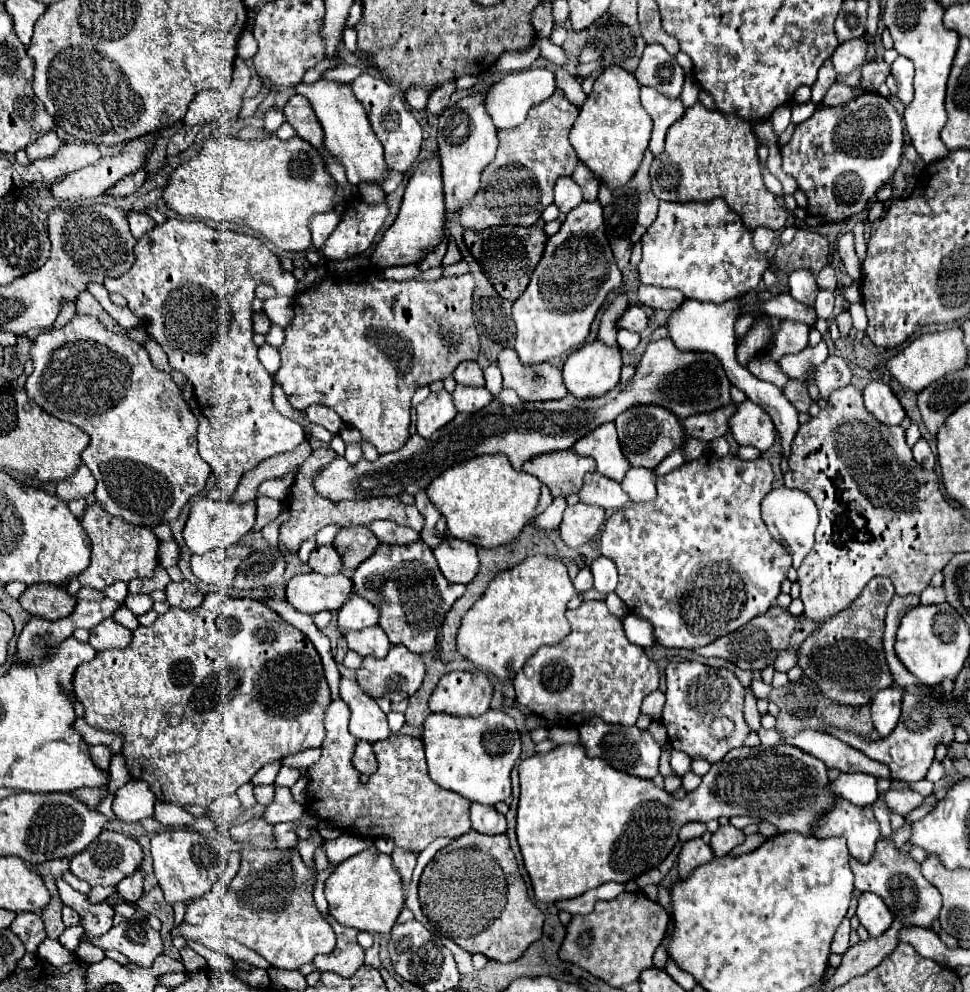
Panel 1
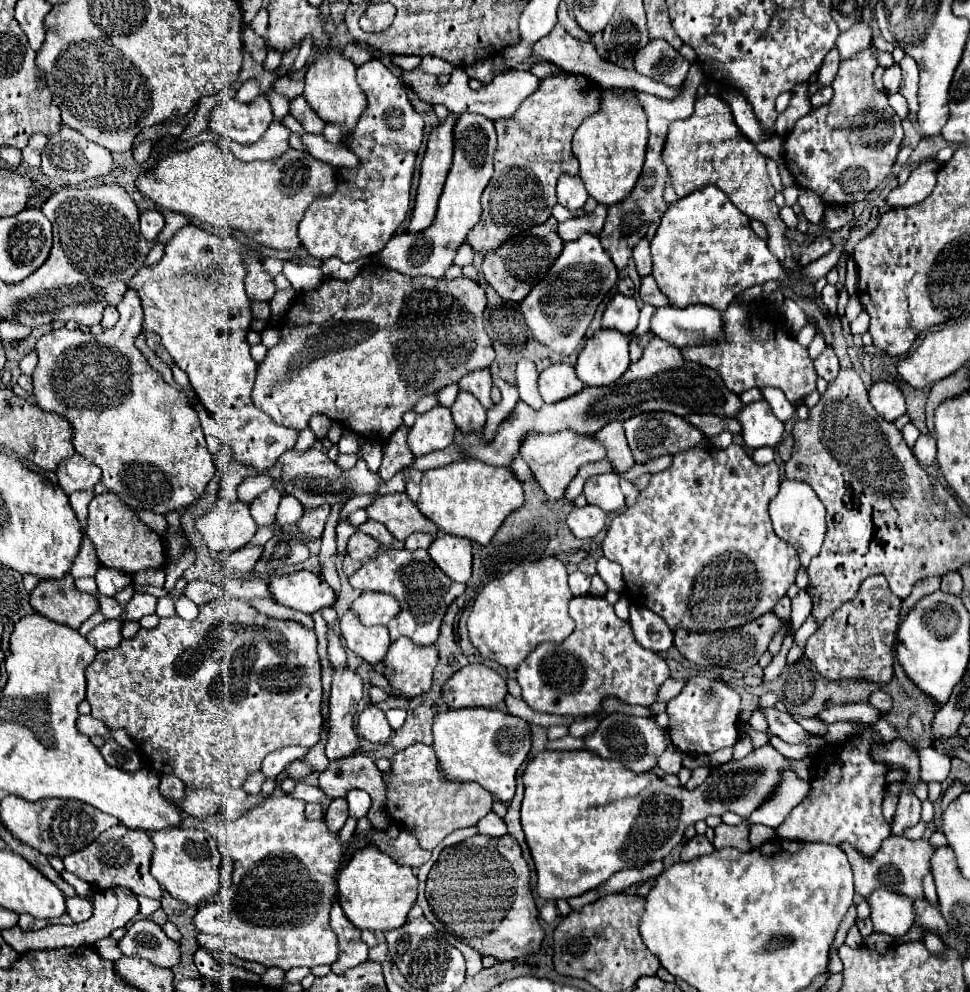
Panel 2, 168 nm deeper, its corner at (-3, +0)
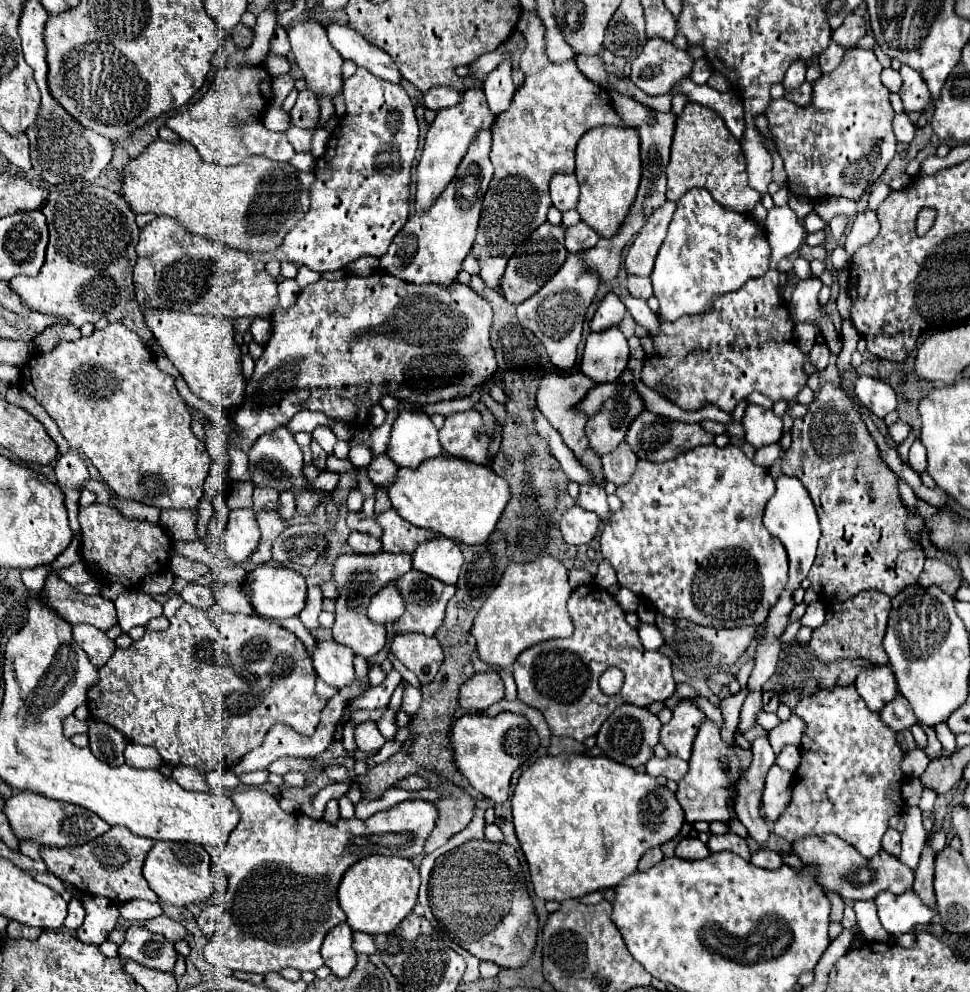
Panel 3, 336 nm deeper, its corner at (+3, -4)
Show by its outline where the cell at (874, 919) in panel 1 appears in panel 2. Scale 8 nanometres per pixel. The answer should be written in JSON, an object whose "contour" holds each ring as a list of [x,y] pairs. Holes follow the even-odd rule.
{"contour":[[[878,888],[868,896],[868,902],[872,906],[870,918],[874,922],[876,932],[884,932],[890,936],[904,936],[916,920],[914,902],[898,892]]]}

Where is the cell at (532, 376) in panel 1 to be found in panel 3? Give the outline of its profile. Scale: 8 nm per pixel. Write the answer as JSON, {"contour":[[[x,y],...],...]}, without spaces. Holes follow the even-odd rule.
{"contour":[[[544,370],[540,380],[538,380],[538,392],[536,392],[536,402],[538,402],[538,408],[542,410],[542,414],[550,420],[550,424],[562,434],[564,442],[568,444],[568,448],[576,454],[576,458],[586,464],[590,468],[590,472],[596,476],[596,482],[598,484],[604,484],[604,474],[602,474],[602,468],[600,468],[600,458],[588,448],[588,440],[586,440],[586,434],[584,434],[584,426],[588,420],[584,420],[578,412],[572,412],[572,406],[576,406],[584,396],[586,392],[592,388],[592,380],[588,380],[582,372],[578,370],[570,370],[570,372],[560,372],[560,370]]]}

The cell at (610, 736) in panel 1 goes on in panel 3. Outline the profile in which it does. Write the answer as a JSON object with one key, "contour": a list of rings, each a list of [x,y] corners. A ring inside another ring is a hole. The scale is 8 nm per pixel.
{"contour":[[[620,706],[616,712],[602,724],[600,732],[596,734],[596,746],[604,750],[604,754],[620,764],[626,764],[630,768],[642,768],[652,756],[654,746],[658,744],[658,732],[660,722],[654,714],[650,714],[646,708],[636,706]]]}

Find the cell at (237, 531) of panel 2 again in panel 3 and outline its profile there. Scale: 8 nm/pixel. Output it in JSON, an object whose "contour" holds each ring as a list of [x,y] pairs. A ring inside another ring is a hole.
{"contour":[[[248,508],[230,512],[228,524],[222,532],[222,544],[226,556],[232,562],[246,562],[248,556],[256,550],[258,542],[260,542],[260,530],[254,512]]]}

